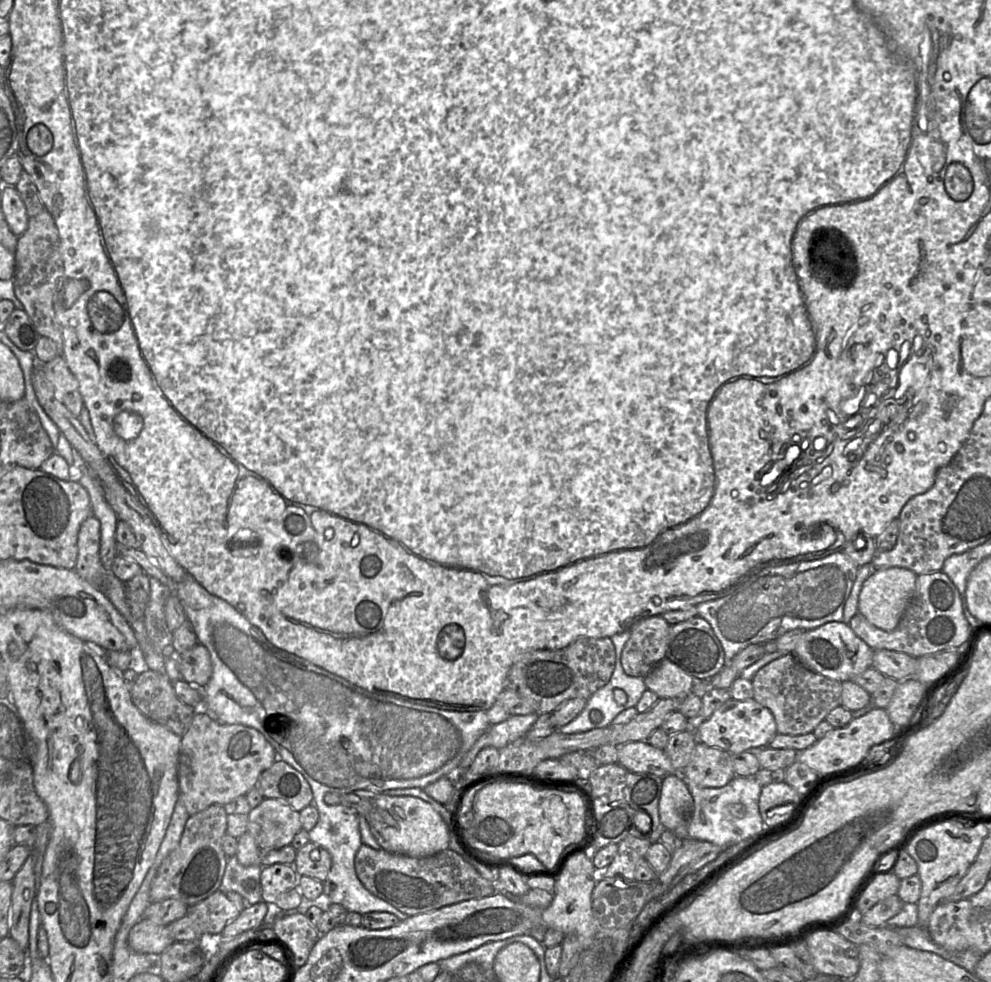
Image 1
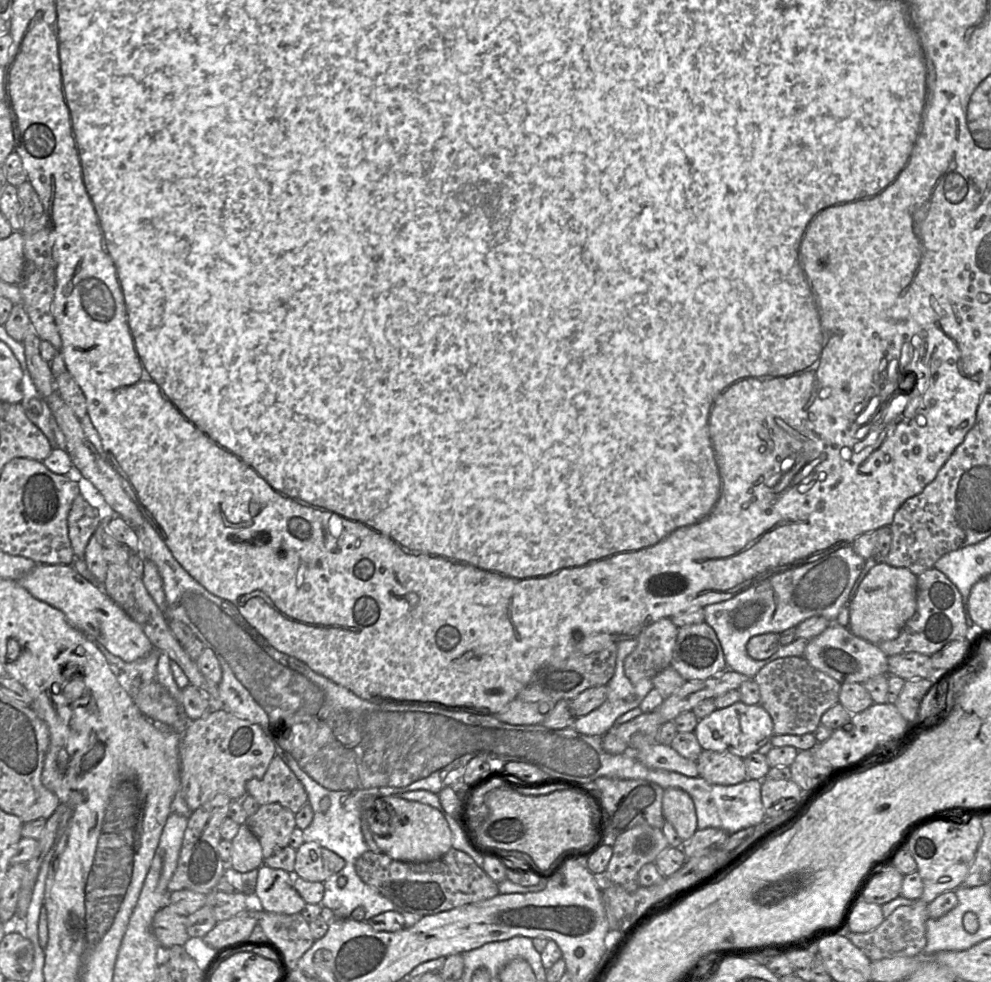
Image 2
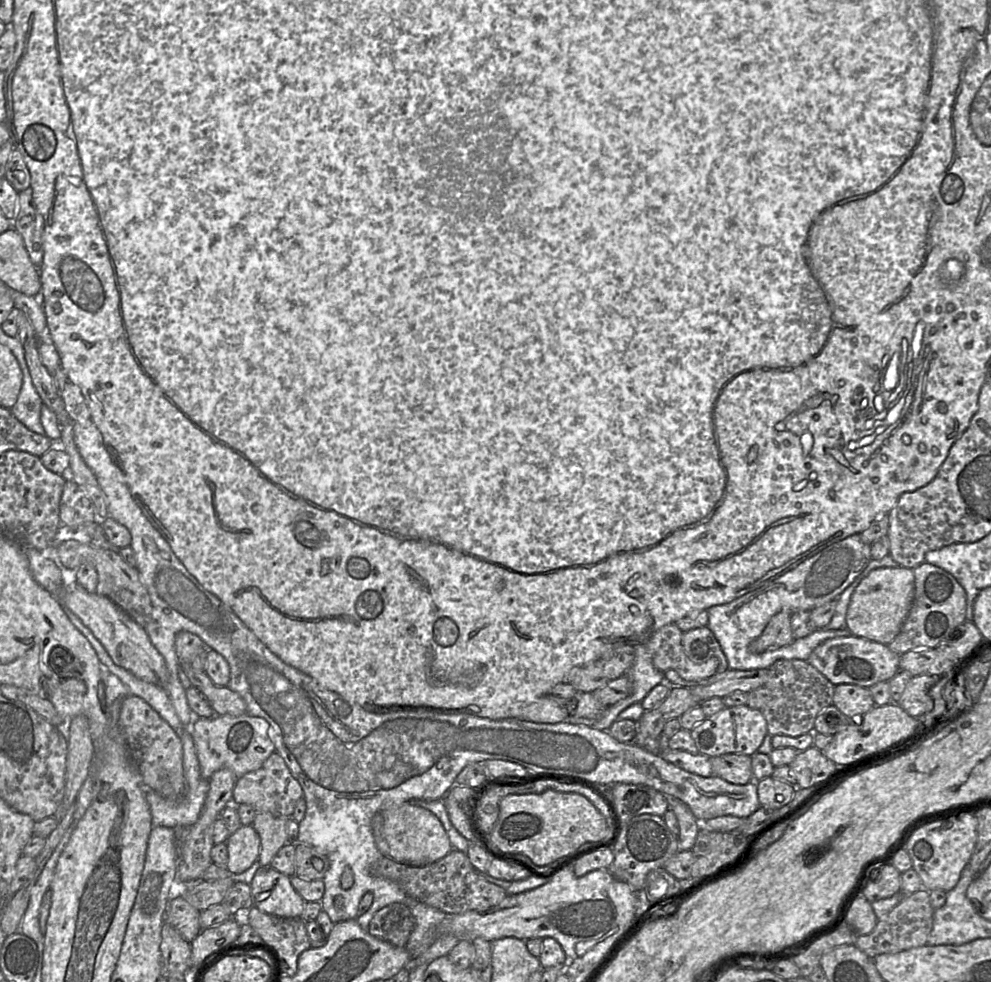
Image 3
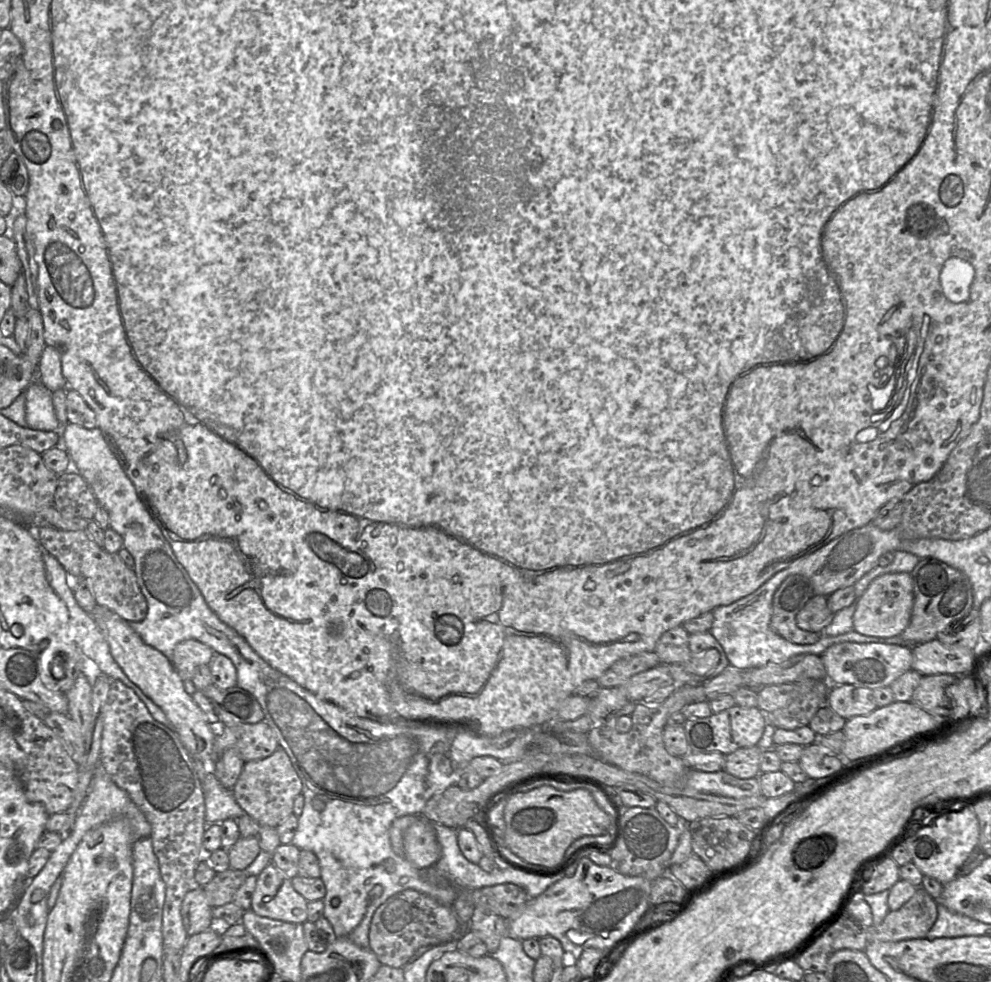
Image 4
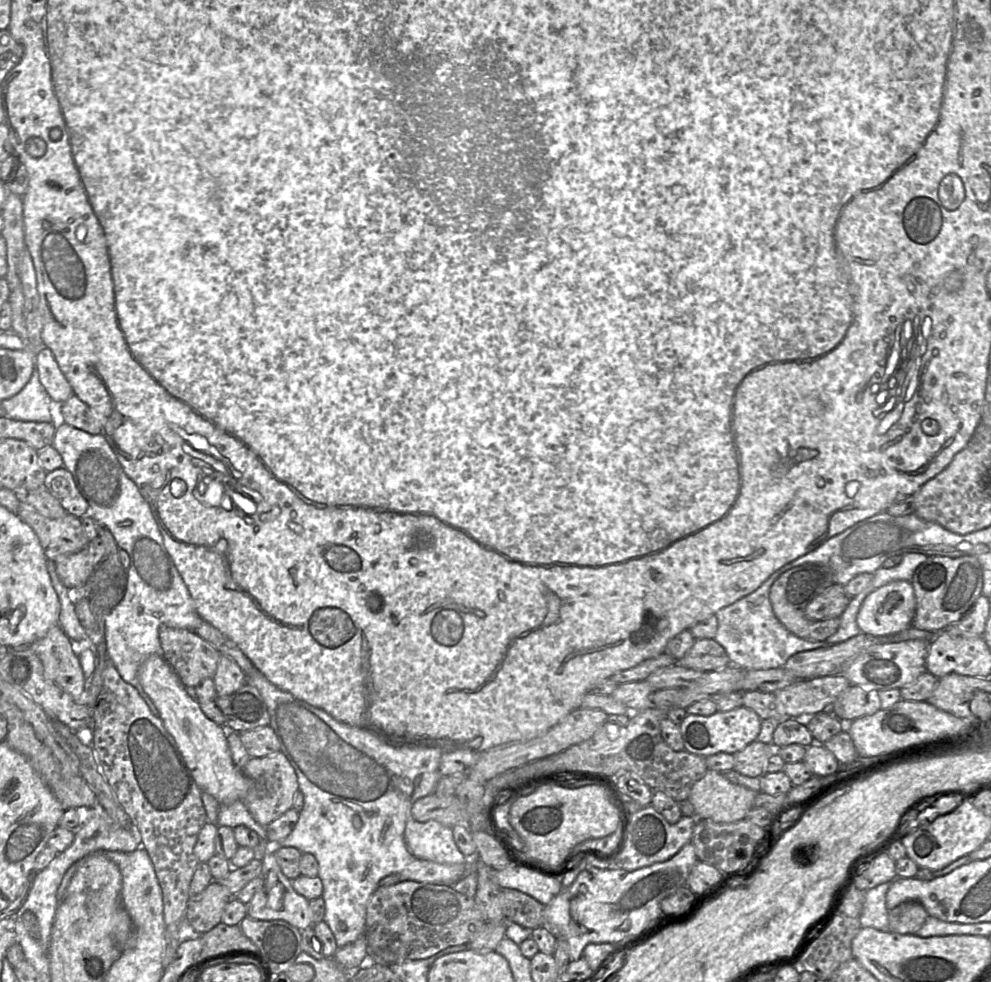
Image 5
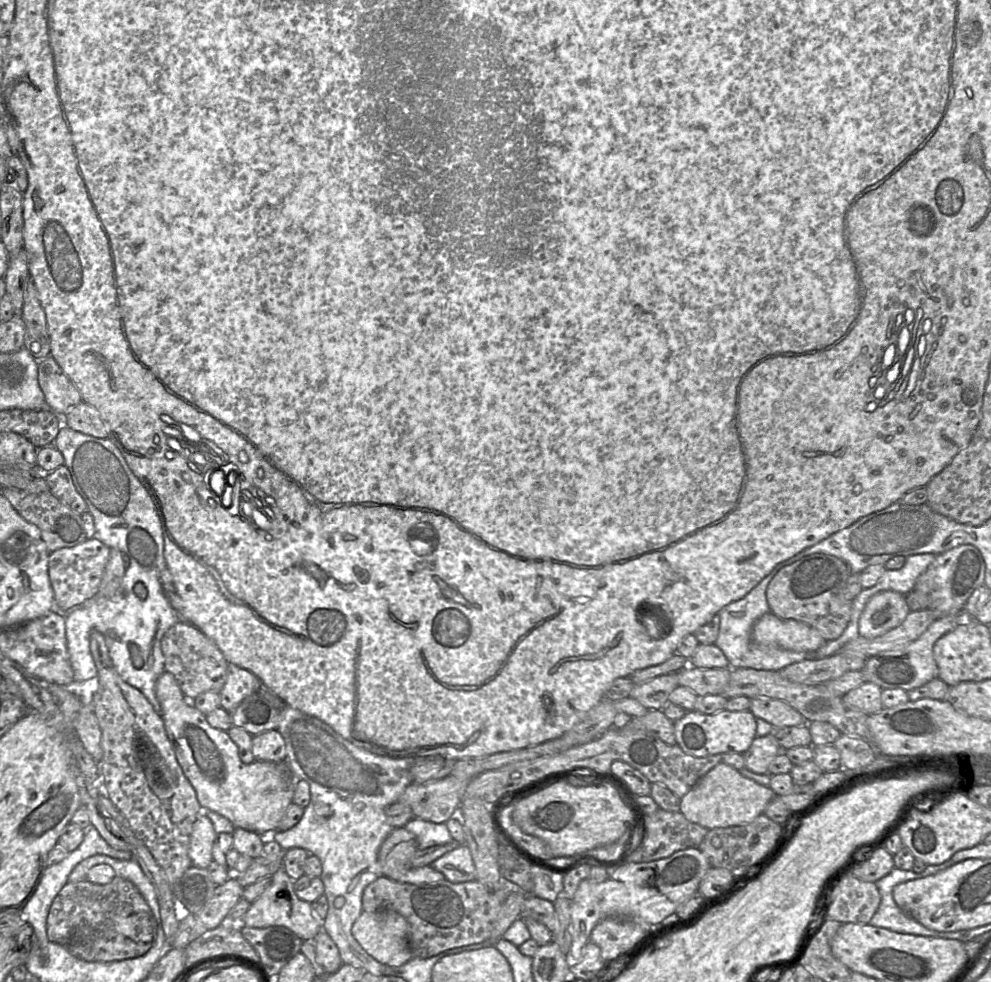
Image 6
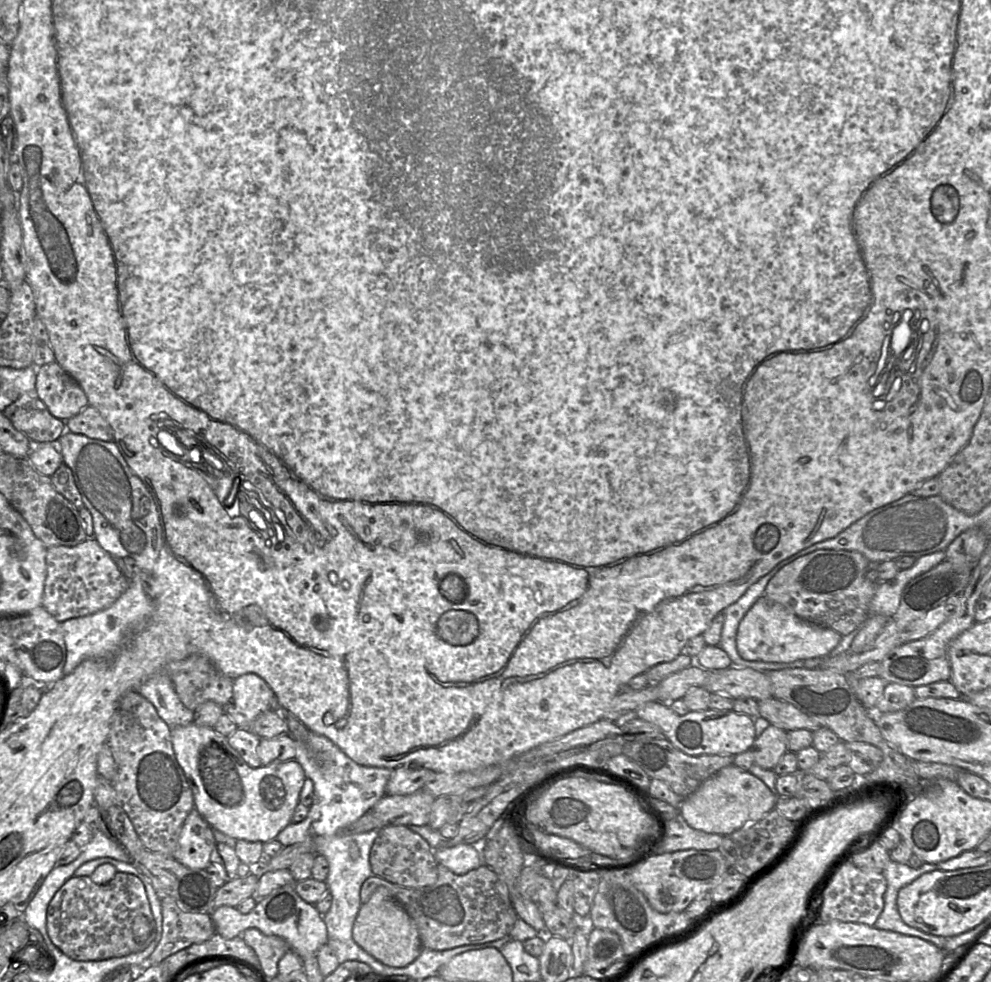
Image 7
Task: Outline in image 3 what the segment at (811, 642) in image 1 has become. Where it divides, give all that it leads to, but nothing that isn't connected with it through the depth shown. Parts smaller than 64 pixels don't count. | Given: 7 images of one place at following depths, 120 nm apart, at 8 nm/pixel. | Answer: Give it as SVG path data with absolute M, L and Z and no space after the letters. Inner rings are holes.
M849 636L824 641L817 646L807 660L835 686L852 684L864 688L892 679L900 670L900 655L885 644L864 638Z

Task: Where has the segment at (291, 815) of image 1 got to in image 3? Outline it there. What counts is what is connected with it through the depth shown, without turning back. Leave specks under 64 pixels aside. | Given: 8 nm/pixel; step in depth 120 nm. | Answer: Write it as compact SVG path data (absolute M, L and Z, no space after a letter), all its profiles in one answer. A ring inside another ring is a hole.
M256 813L251 826L260 837L258 862L269 866L273 857L286 844L286 826L290 818L278 818L270 813Z

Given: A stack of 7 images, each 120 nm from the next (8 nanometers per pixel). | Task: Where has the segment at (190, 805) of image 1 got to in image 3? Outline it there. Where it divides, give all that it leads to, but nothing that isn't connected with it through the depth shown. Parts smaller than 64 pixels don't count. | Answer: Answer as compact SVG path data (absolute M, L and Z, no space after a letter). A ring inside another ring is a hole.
M248 713L241 716L214 715L210 718L196 718L191 727L201 776L209 780L221 768L230 769L240 778L259 769L265 760L275 752L275 746L268 736L269 724L261 717Z

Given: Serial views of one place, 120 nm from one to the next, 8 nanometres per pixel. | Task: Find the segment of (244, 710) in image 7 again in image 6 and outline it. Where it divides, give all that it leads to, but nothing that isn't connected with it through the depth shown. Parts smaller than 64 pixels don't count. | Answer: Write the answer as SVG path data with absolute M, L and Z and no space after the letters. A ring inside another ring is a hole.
M228 663L226 681L219 691L221 707L228 712L232 712L243 699L259 691L260 685L260 679L252 672Z

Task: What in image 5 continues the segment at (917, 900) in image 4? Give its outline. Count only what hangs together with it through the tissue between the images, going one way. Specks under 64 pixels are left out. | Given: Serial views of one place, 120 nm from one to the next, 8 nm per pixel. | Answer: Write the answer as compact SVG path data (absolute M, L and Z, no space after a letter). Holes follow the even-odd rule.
M903 902L888 913L890 932L915 935L928 917L929 915L921 903Z

